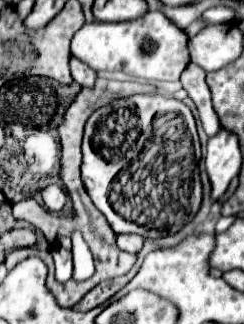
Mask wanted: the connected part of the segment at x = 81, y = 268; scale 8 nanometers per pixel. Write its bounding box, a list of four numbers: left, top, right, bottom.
[71,230,95,280]

